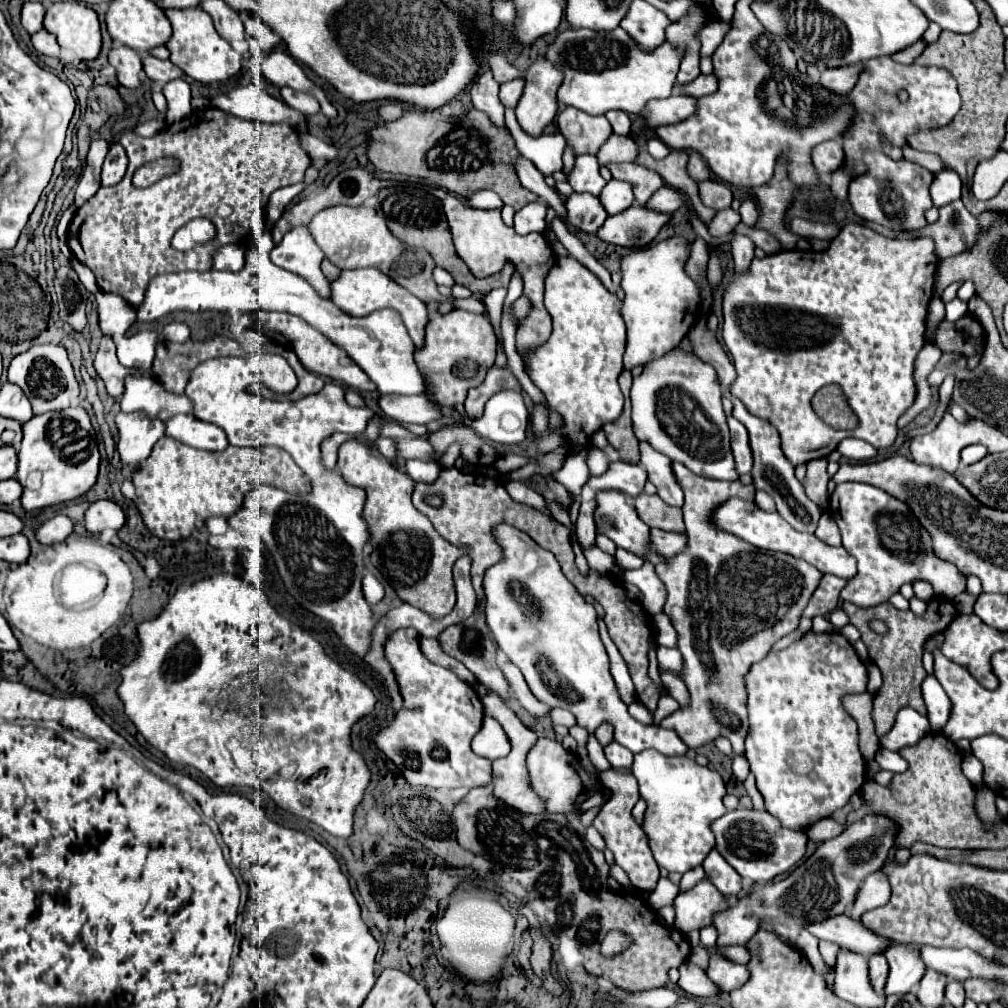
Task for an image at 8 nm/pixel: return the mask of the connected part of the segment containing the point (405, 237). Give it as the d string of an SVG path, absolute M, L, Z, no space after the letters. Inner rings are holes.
M401 184L401 186L393 186L393 188L381 190L377 194L375 210L387 220L389 230L399 240L403 240L403 244L409 244L409 246L415 246L415 248L425 248L431 254L435 266L447 270L453 276L455 284L461 284L461 286L469 288L473 294L489 294L495 288L507 288L509 286L511 272L513 272L511 264L505 266L501 272L497 272L497 274L493 274L489 278L483 278L483 280L475 278L469 272L469 282L467 282L467 266L459 256L455 258L455 248L453 248L453 240L451 240L447 218L445 218L445 212L443 212L443 204L441 204L439 198L435 198L431 192L427 192L423 188L423 184ZM439 228L441 228L441 250L439 250Z

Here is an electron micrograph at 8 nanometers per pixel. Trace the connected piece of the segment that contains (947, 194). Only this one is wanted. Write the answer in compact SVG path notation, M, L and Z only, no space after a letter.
M941 170L935 174L931 184L931 200L937 208L951 204L959 198L959 176L951 170Z

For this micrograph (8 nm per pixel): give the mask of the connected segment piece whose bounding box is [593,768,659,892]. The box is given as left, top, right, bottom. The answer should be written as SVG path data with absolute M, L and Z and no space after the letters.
M609 768L601 774L603 774L603 786L611 790L611 796L601 806L599 814L593 820L593 826L605 838L607 848L615 856L615 864L621 866L627 872L631 884L641 892L653 892L655 886L657 886L657 880L659 880L659 868L655 866L655 860L651 856L651 850L649 850L649 844L647 844L647 838L645 838L641 826L631 816L631 808L639 800L637 782L629 772L621 772L621 770L615 770L615 768Z

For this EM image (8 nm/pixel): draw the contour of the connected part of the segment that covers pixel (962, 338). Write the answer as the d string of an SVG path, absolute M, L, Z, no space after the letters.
M963 316L959 322L943 320L935 330L935 344L945 352L961 352L963 356L971 356L977 348L985 346L985 330L973 316Z

